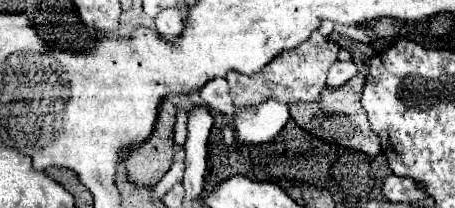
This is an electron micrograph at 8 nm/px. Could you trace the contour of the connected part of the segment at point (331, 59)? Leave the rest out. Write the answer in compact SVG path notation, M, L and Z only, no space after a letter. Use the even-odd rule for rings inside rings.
M315 30L315 32L311 32L309 40L305 40L297 48L281 52L279 56L275 56L275 60L271 60L257 74L245 76L239 72L229 72L225 76L225 80L229 82L233 104L237 108L245 108L245 106L257 106L269 98L279 100L281 104L315 102L321 96L321 92L325 90L327 70L331 68L331 64L337 62L337 54L339 54L339 46L335 42L331 42L329 38L325 38L319 30Z

